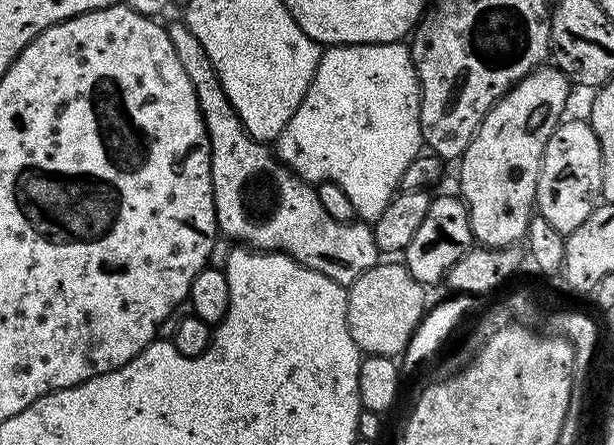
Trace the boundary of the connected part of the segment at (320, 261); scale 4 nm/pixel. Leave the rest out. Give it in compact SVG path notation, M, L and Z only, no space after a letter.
M182 20L169 23L168 33L172 48L176 48L176 56L180 56L180 64L184 64L184 72L188 72L188 80L192 80L192 88L196 92L198 107L208 132L210 175L214 185L214 207L219 231L227 239L243 247L286 254L296 259L300 265L320 272L344 287L349 287L350 283L356 281L364 272L379 265L380 251L373 229L367 223L365 226L361 220L349 224L332 220L332 216L328 216L328 212L324 212L320 204L317 189L313 185L309 186L305 177L295 174L267 143L258 142L245 130L244 124L225 95L224 88L221 87L220 80L209 62L208 53L200 44L200 40L186 27L186 23Z

